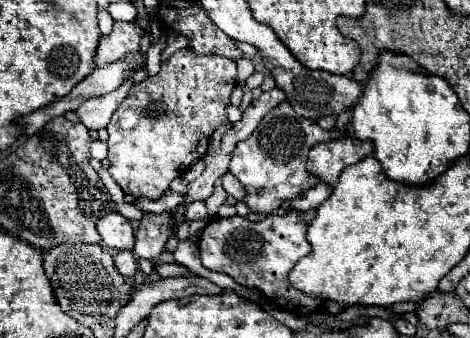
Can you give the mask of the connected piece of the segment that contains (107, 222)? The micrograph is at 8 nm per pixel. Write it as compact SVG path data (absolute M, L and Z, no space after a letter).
M106 214L96 224L98 234L102 236L102 242L116 250L132 250L134 248L134 228L128 218L120 214Z

